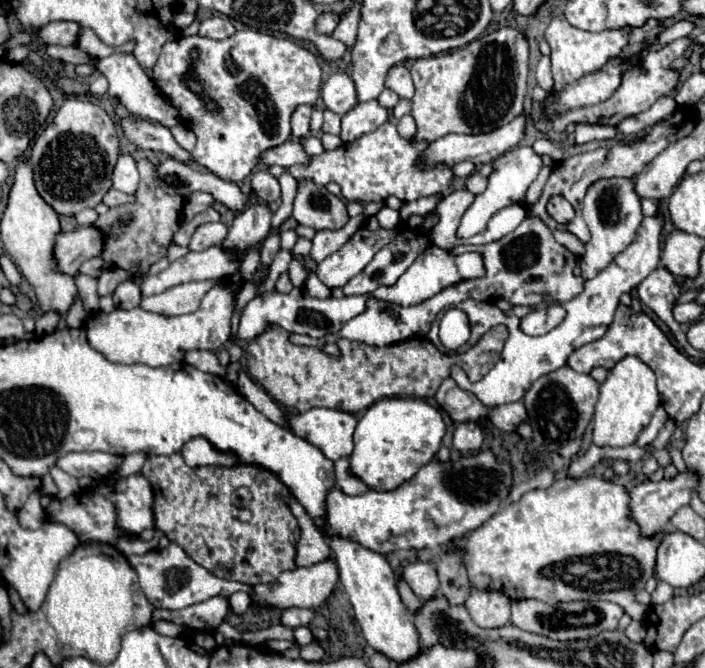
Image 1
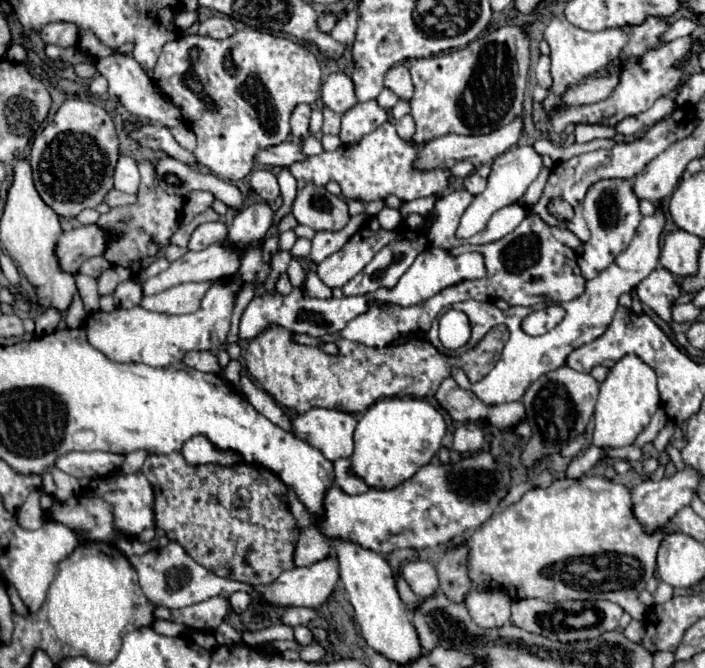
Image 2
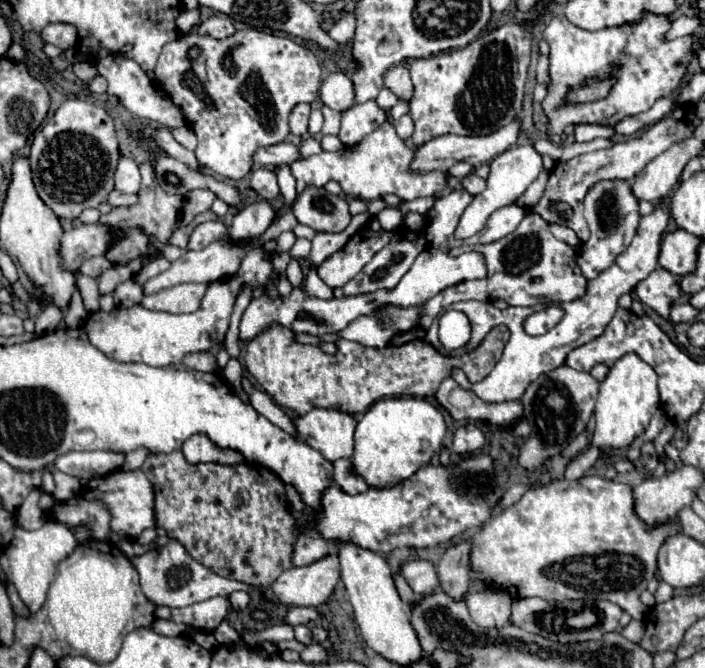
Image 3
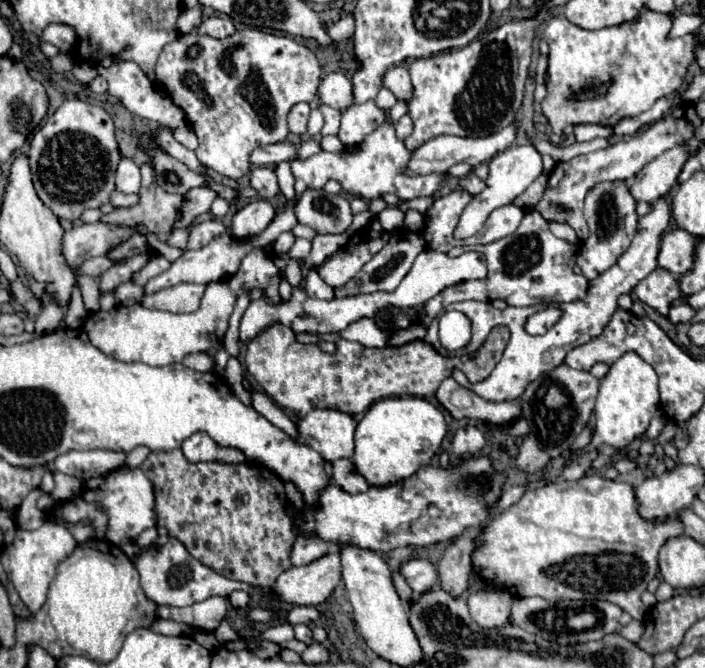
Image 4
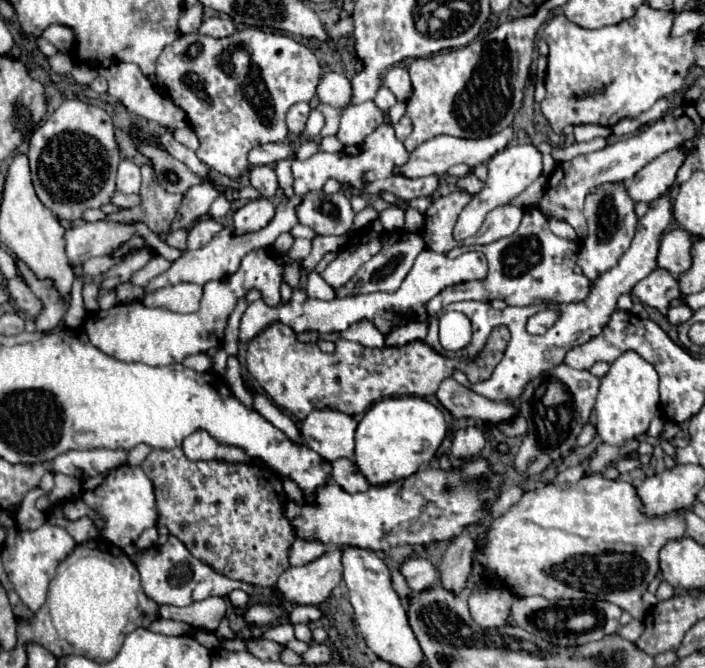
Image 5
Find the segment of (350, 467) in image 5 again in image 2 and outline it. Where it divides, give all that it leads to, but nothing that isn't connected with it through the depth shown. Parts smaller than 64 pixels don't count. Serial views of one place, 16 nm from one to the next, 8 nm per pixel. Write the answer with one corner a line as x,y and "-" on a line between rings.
340,458
334,464
336,464
336,468
334,468
336,470
336,484
340,490
344,490
346,494
364,494
368,490
364,480
360,480
356,474
352,474
350,460

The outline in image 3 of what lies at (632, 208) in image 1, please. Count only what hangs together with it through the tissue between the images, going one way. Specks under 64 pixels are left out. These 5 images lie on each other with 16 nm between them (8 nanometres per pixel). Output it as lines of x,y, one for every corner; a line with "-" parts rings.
602,180
600,184
594,184
584,198
584,218
590,228
590,240
582,244
582,252
578,254
578,266
582,270
582,276
592,280
602,270
614,264
616,256
630,246
636,234
640,222
638,200
636,196
632,196
628,180

